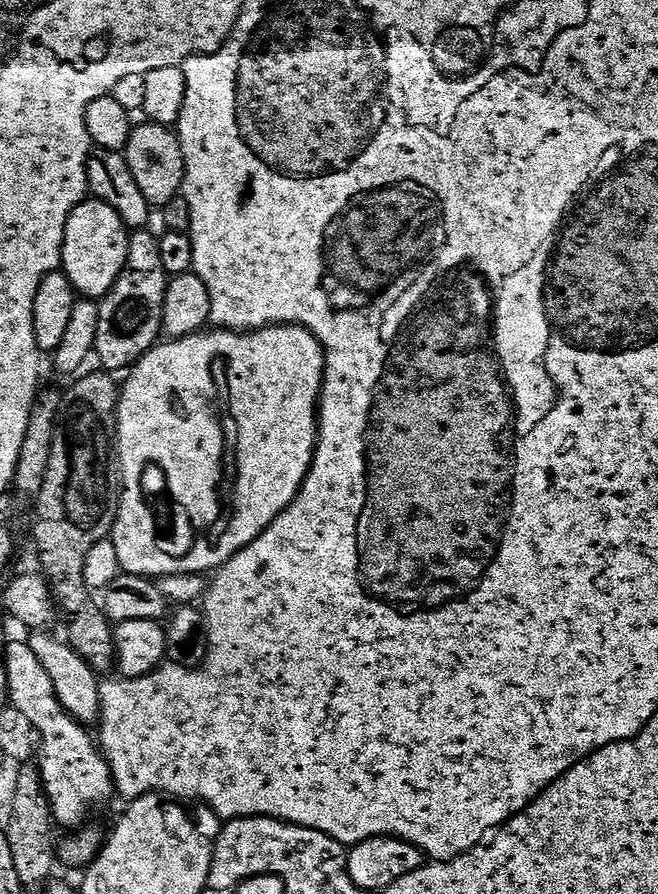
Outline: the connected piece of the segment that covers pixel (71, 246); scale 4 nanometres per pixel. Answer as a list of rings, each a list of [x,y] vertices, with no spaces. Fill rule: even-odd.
[[[95,198],[85,199],[68,217],[64,231],[62,271],[77,293],[84,298],[103,298],[119,278],[128,261],[130,229],[109,204]]]

